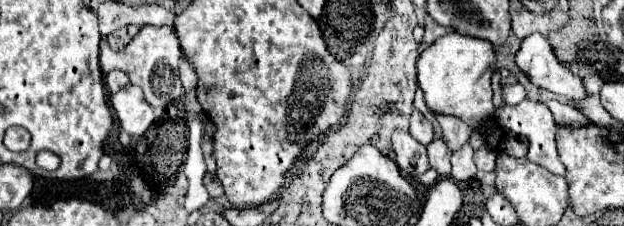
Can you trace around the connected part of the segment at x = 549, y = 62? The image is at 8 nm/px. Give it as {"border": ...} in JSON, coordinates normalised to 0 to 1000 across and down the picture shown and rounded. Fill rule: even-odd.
{"border":[[[848,155],[845,173],[838,173],[825,279],[841,332],[848,332],[857,376],[902,420],[912,447],[931,447],[944,429],[934,350],[909,314],[893,270],[883,199],[870,155]]]}

